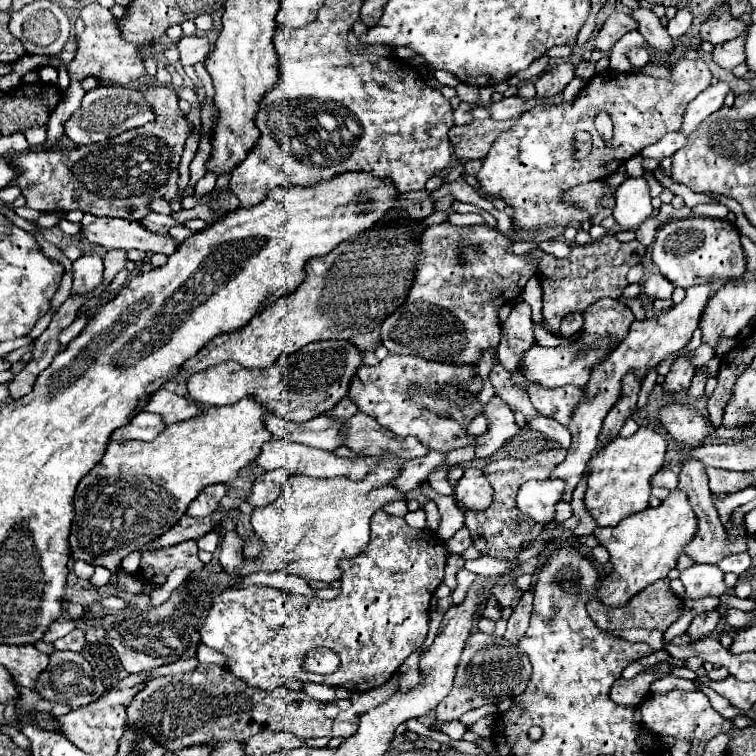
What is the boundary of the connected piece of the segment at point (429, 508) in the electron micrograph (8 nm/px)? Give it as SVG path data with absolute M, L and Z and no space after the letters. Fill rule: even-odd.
M428 500L424 505L424 511L426 513L426 529L436 532L441 521L437 506L433 501Z

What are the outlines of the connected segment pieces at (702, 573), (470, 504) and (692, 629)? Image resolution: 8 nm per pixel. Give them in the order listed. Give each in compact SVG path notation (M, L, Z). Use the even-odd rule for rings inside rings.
M693 565L681 573L681 581L685 585L685 601L717 595L721 597L727 587L723 583L723 571L715 565Z
M465 469L455 485L455 500L464 510L483 510L493 500L493 488L481 469Z
M709 611L709 613L701 613L701 615L697 615L697 617L691 621L687 635L689 635L693 641L711 635L711 633L715 631L717 623L721 621L721 617L723 617L723 615L721 615L719 611Z

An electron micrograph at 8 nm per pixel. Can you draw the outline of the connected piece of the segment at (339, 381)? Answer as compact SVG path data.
M347 339L317 341L301 347L297 353L281 355L269 369L245 369L239 363L227 361L207 371L189 377L189 397L207 407L223 407L241 401L243 397L255 395L255 399L273 415L283 417L291 423L311 421L325 411L333 409L345 395L355 369L363 365L361 349Z

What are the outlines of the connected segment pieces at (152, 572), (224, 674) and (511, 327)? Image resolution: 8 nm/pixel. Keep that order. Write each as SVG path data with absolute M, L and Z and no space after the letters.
M185 541L167 549L153 549L153 551L143 549L139 577L147 583L161 585L175 567L187 567L189 571L199 571L203 563L197 557L197 553L199 547L195 541Z
M199 663L193 671L187 673L177 673L177 675L167 675L167 677L157 677L151 679L141 693L135 695L131 705L127 707L127 725L141 727L147 731L159 745L163 745L167 751L177 751L195 743L209 743L209 741L219 741L225 743L229 739L237 739L245 743L251 735L259 731L291 731L299 737L327 737L331 733L331 719L325 717L323 713L325 703L311 699L303 691L291 691L285 685L281 685L275 691L263 691L255 689L251 685L245 685L243 679L235 677L231 671L219 665L211 663Z
M521 301L513 305L511 315L503 323L501 329L501 343L497 347L499 363L509 371L515 373L519 369L519 361L523 361L523 353L531 347L535 347L535 335L533 335L533 321L531 321L531 307Z

